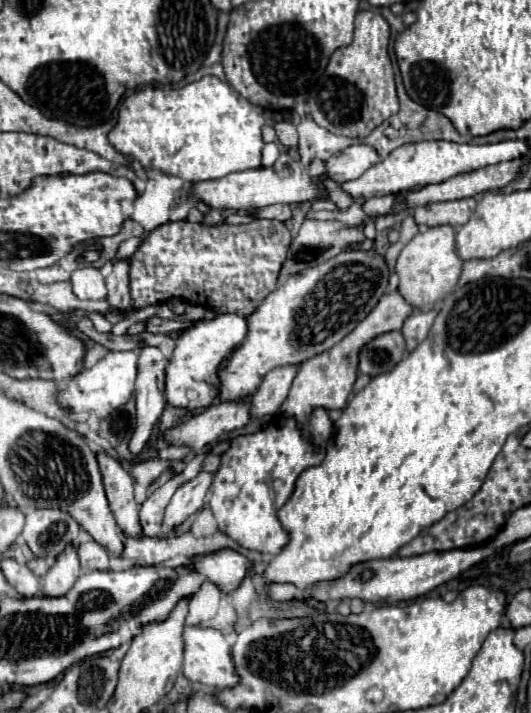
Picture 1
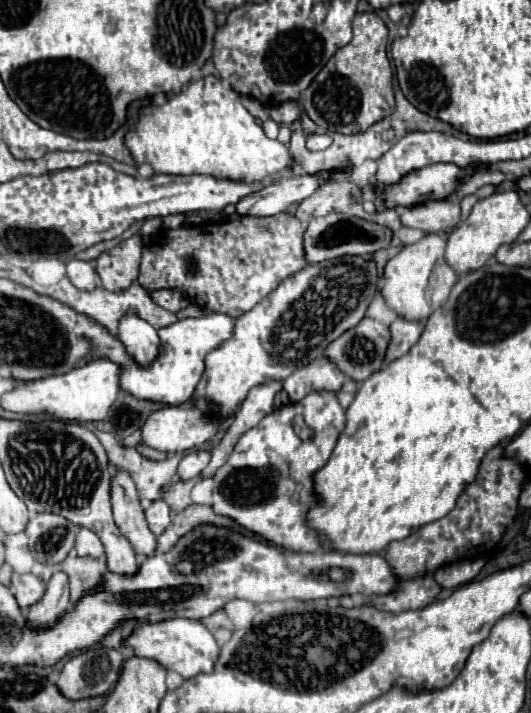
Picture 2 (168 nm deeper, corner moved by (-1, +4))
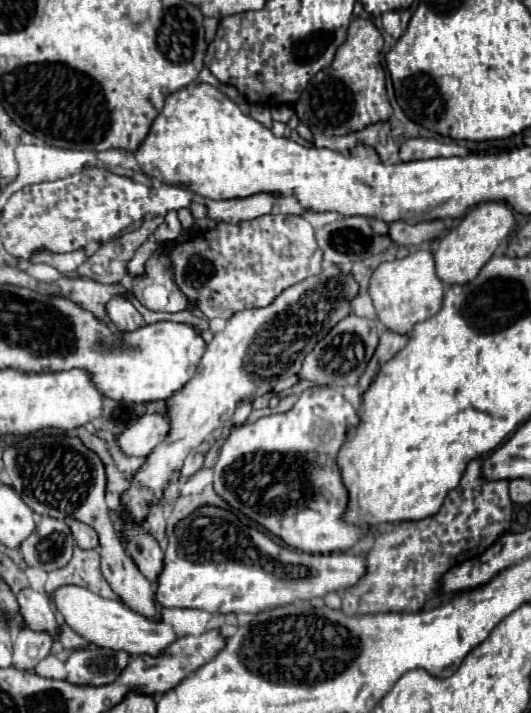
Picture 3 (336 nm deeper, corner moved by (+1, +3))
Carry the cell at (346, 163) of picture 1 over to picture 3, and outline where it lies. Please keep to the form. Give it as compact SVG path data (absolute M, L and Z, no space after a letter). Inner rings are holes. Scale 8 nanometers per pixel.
M257 193L257 195L245 197L245 199L225 199L225 201L205 199L207 219L225 221L225 223L239 223L239 221L247 221L247 219L257 219L261 215L271 213L275 199L277 197L269 195L269 193Z

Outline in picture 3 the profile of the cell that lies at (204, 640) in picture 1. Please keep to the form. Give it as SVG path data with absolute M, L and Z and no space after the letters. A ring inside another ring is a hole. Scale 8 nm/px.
M63 585L59 589L55 589L53 593L49 593L51 603L55 605L55 609L63 615L63 621L83 639L87 639L89 643L95 643L97 647L107 647L113 651L127 651L129 655L159 655L169 643L173 643L177 639L175 631L159 621L149 621L143 615L133 613L131 609L127 609L121 601L111 601L111 599L103 599L97 593L77 587L77 585Z

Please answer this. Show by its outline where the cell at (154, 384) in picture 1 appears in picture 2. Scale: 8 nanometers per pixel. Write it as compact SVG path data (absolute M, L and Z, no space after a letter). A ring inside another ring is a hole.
M125 316L119 324L119 340L125 344L129 356L147 368L159 354L161 340L157 330L137 316Z

